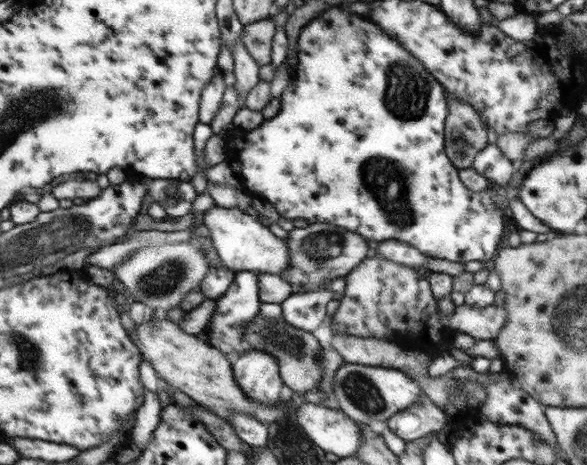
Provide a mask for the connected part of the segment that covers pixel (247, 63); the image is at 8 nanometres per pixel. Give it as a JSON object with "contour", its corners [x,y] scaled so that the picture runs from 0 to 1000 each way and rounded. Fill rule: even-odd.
{"contour":[[[407,80],[407,90],[397,101],[400,127],[402,174],[397,187],[407,194],[407,209],[417,217],[422,198],[441,176],[441,142],[434,127],[421,112],[414,84]]]}

